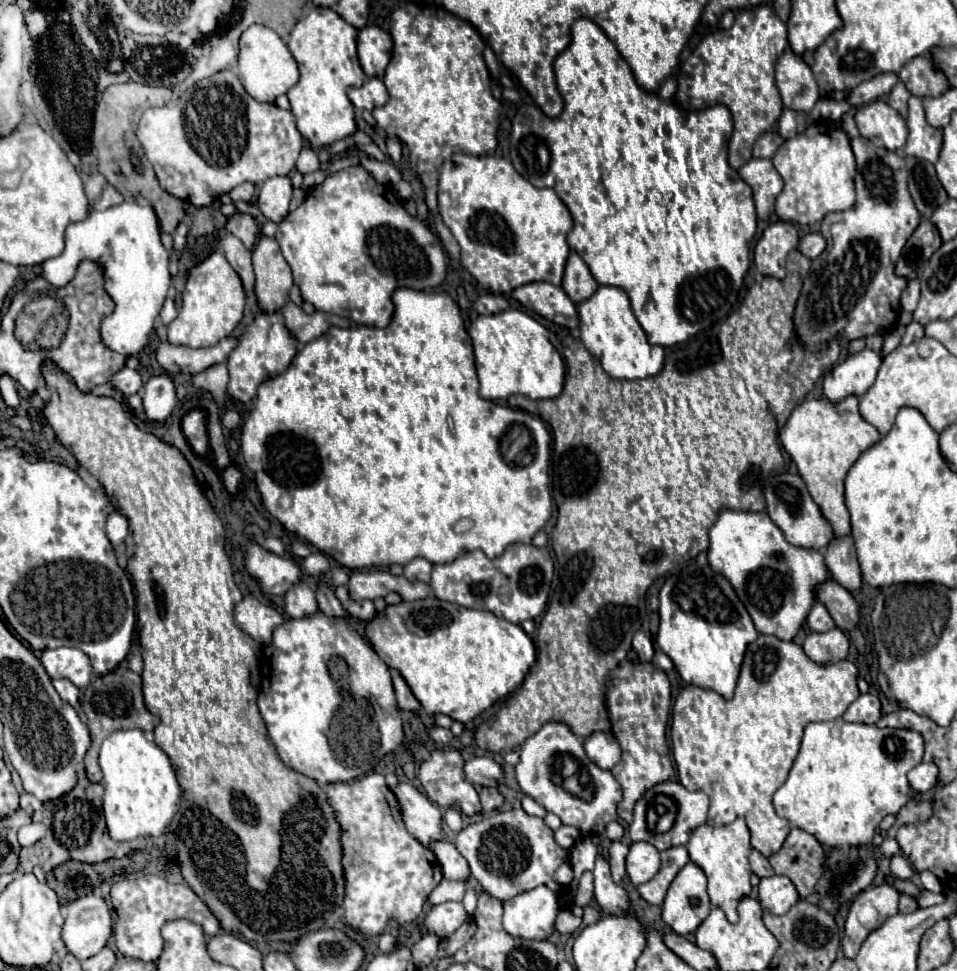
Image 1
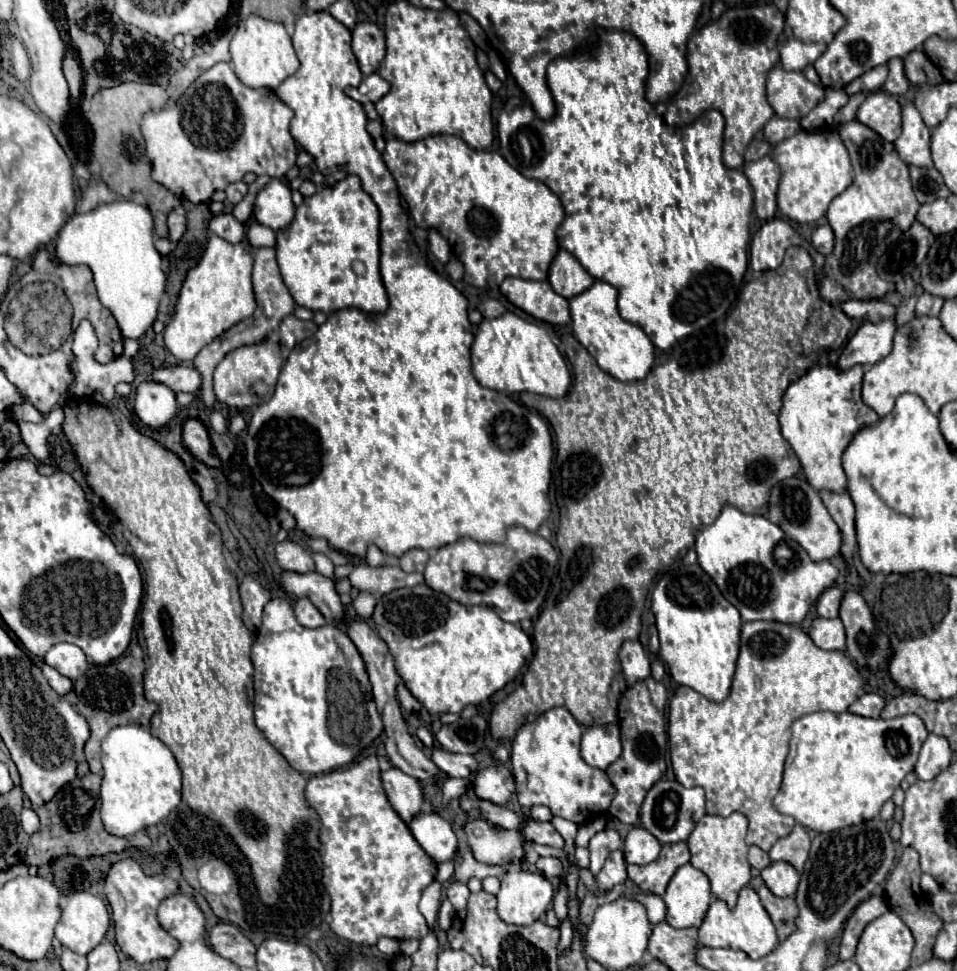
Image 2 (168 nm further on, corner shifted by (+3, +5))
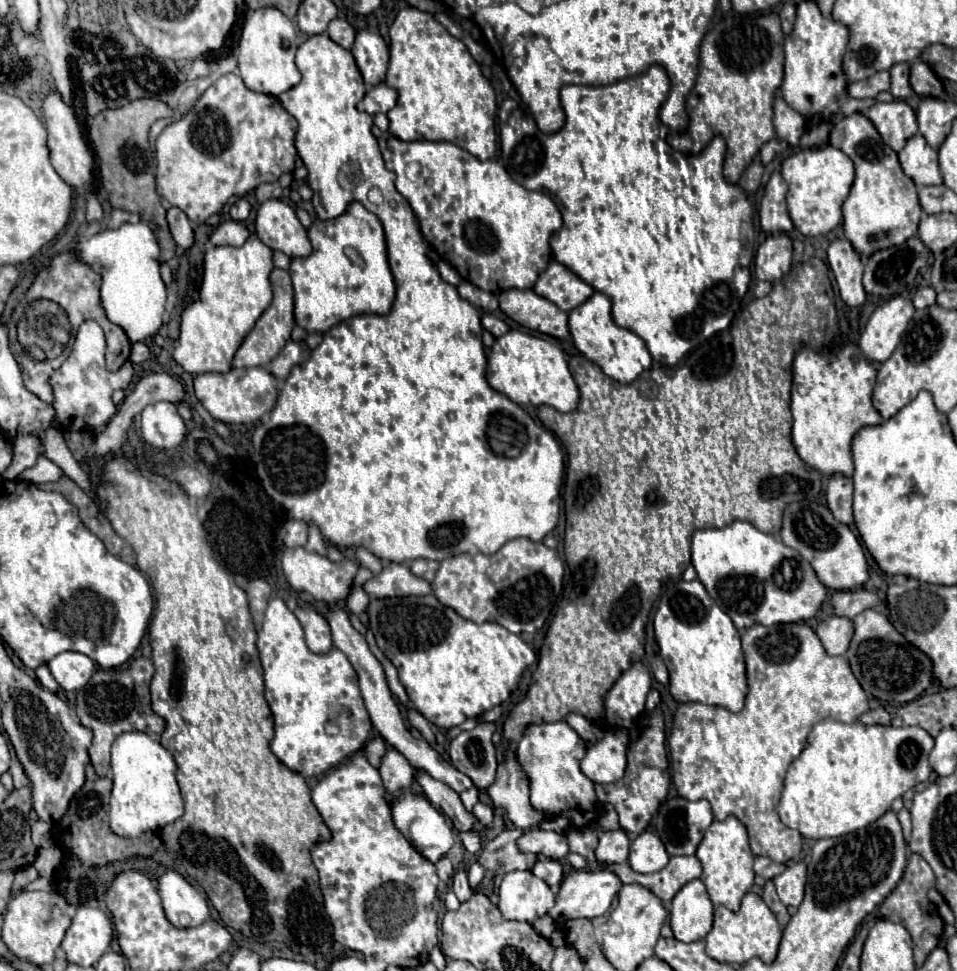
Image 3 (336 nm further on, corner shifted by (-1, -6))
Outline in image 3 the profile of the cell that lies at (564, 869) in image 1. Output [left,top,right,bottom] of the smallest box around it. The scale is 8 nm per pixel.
[532,858,562,888]

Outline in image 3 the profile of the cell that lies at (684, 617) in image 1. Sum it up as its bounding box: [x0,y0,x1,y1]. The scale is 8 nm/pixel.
[654,580,748,712]

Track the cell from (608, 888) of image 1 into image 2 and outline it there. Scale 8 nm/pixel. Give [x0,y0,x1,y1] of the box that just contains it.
[588,829,622,875]

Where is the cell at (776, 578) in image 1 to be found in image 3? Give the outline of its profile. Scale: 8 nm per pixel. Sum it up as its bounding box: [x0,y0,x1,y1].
[692,520,826,630]

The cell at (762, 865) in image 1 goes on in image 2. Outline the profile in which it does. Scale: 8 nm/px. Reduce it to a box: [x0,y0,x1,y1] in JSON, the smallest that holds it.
[748,847,770,869]

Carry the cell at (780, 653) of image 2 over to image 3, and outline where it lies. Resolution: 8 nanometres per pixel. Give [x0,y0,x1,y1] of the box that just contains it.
[668,622,870,864]

